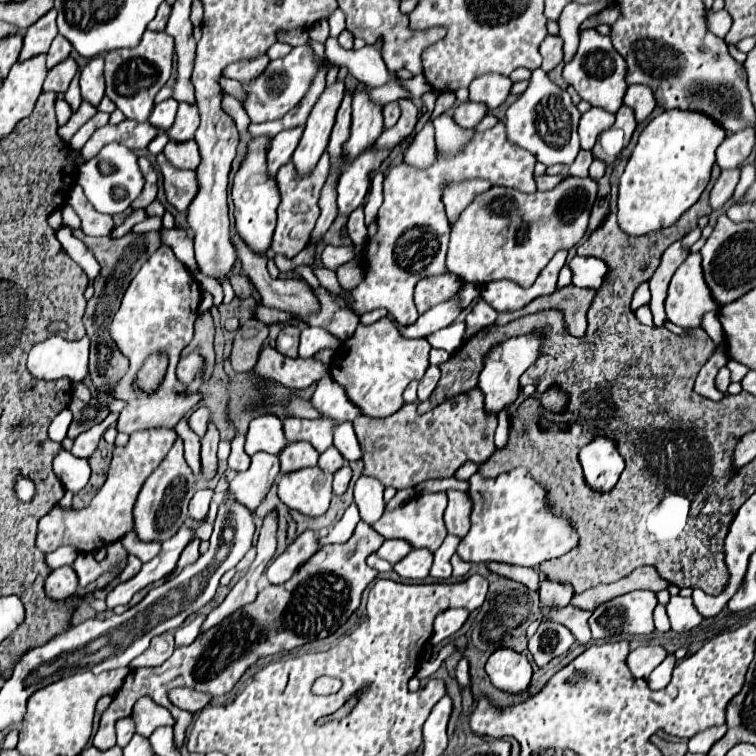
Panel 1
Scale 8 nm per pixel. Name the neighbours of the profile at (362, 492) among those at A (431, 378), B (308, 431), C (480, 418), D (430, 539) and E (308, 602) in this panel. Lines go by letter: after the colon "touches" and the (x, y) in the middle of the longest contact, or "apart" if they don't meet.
A: apart
B: apart
C: touches (376, 479)
D: touches (379, 517)
E: touches (366, 522)

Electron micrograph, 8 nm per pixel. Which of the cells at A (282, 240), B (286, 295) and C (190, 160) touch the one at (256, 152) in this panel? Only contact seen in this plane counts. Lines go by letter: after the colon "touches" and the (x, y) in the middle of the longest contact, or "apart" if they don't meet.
A: touches (275, 211)
B: touches (247, 245)
C: apart

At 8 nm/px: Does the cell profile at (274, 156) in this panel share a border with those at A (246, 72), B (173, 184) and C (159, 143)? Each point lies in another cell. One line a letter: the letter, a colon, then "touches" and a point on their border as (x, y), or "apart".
A: apart
B: apart
C: apart

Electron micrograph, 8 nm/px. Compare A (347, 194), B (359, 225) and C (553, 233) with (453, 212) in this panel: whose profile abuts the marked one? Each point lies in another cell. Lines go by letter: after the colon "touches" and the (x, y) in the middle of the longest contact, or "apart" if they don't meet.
A: apart
B: apart
C: touches (470, 202)

